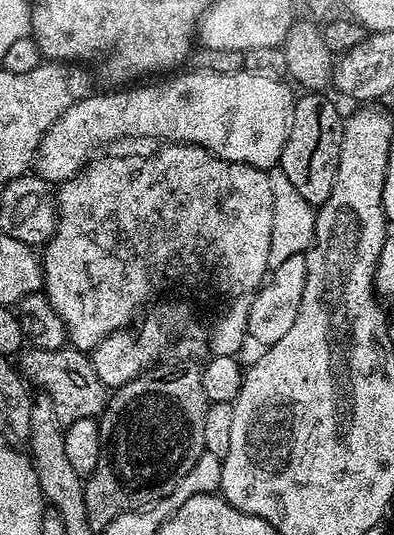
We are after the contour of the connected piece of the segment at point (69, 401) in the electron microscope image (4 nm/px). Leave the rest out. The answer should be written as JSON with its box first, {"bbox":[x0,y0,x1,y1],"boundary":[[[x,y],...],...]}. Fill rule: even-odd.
{"bbox":[20,345,108,428],"boundary":[[[73,345],[55,351],[31,346],[21,352],[21,359],[20,370],[23,376],[35,388],[41,389],[52,401],[52,405],[56,405],[56,417],[63,428],[70,427],[81,419],[98,419],[106,410],[108,389],[100,381],[100,377],[96,377],[96,369],[92,369],[92,361],[87,352],[79,351]]]}

